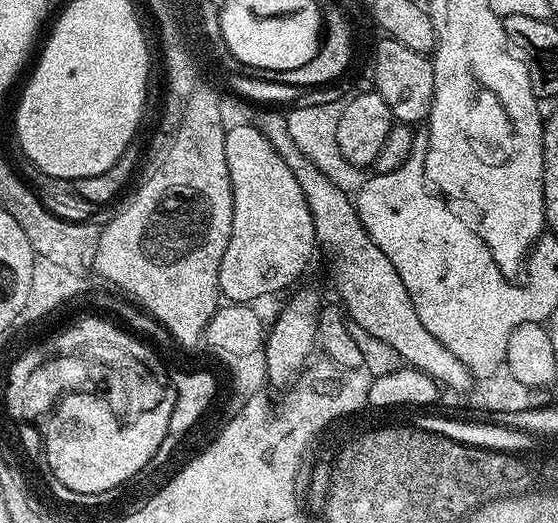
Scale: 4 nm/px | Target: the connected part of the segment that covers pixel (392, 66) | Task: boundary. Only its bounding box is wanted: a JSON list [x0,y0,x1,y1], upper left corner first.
[371,38,433,125]

